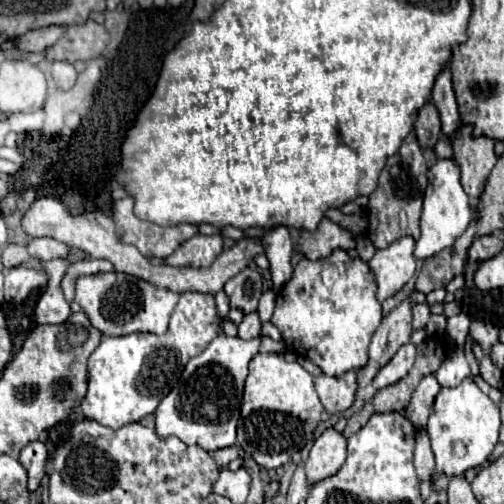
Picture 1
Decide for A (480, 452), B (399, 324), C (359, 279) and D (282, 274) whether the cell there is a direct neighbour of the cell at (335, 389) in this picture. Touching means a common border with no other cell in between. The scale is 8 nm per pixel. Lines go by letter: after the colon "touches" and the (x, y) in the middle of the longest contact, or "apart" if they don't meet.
A: apart
B: touches (355, 379)
C: touches (338, 375)
D: apart

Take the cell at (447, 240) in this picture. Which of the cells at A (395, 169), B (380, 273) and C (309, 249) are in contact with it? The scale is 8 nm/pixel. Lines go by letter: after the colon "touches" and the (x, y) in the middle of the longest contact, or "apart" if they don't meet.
A: touches (422, 204)
B: touches (413, 252)
C: apart

